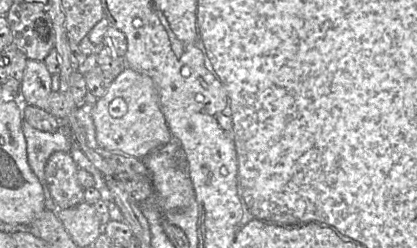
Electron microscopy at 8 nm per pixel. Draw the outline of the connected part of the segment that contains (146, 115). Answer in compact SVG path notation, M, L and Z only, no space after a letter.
M130 67L111 82L107 92L93 106L96 140L110 152L143 159L173 139L161 110L153 80Z

